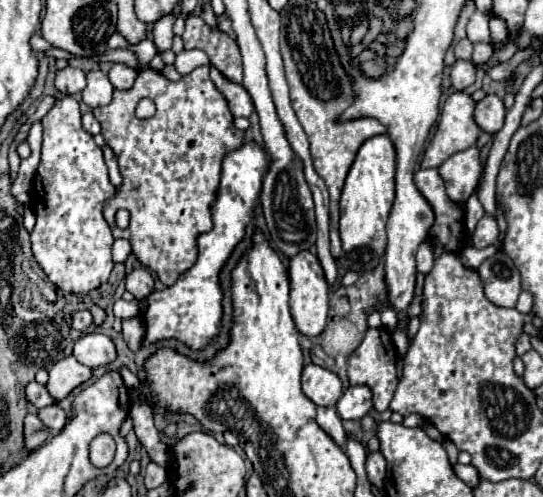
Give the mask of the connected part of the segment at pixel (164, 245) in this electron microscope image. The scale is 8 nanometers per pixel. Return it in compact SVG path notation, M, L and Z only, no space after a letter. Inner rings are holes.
M209 65L197 67L189 75L183 75L177 83L173 83L165 79L159 71L147 67L139 71L133 89L115 91L109 105L93 109L95 119L101 123L101 135L115 151L119 171L123 175L123 185L117 187L115 197L105 203L103 215L113 229L113 235L127 239L141 265L153 269L161 283L165 283L167 287L173 285L175 279L195 263L197 237L213 229L211 203L217 199L219 193L221 163L229 153L237 151L245 143L245 131L233 125L233 115L229 111L227 99L211 83L209 69ZM143 97L149 97L157 109L155 115L149 119L137 119L133 113L139 99ZM119 209L127 209L131 213L127 229L115 225L115 213Z

